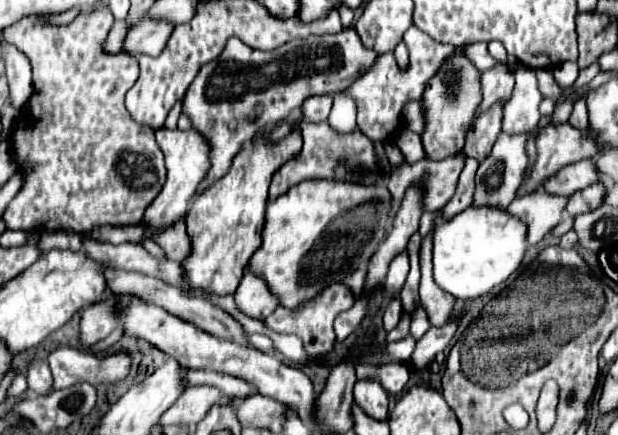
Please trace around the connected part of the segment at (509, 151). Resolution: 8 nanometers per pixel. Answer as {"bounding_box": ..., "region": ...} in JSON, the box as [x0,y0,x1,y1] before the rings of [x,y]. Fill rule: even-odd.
{"bounding_box":[472,133,528,207],"region":[[[500,133],[498,141],[492,147],[492,153],[480,163],[480,169],[476,173],[476,193],[474,193],[474,203],[472,205],[500,205],[506,207],[506,203],[510,203],[510,199],[516,197],[518,187],[522,185],[524,179],[524,171],[528,167],[528,159],[526,159],[526,143],[528,143],[528,133],[520,133],[520,135],[508,135],[508,133]]]}

